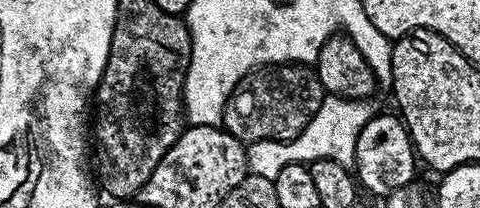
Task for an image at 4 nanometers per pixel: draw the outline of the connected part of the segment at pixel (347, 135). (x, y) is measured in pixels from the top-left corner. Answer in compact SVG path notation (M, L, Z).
M327 94L320 105L319 111L308 123L308 127L298 137L290 141L258 140L251 142L246 150L247 170L274 181L285 166L307 164L316 159L332 159L346 168L353 168L355 141L363 127L375 116L369 100L338 97Z

